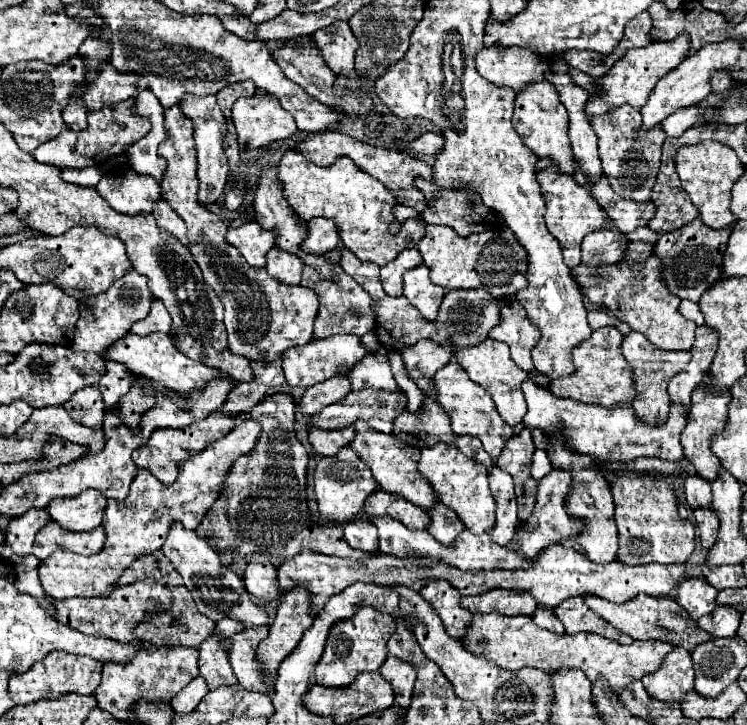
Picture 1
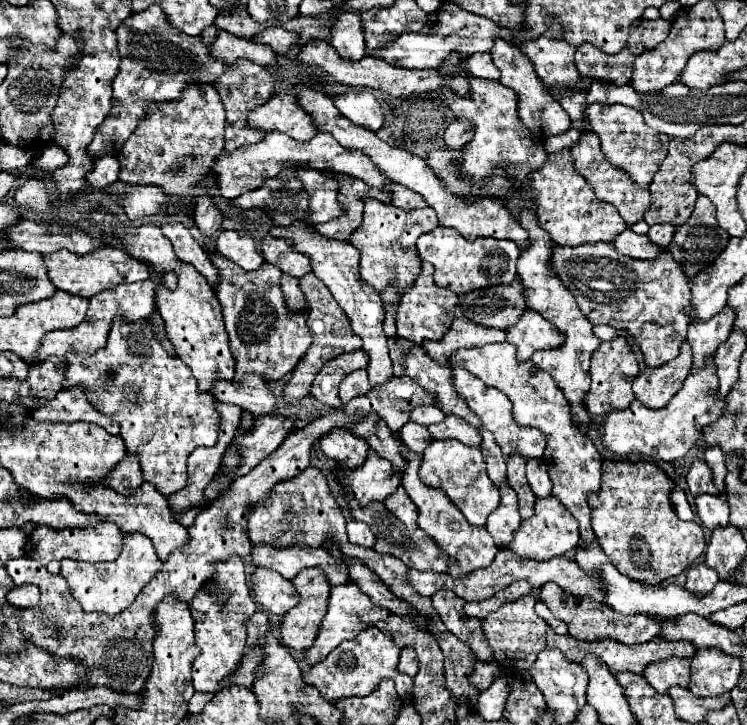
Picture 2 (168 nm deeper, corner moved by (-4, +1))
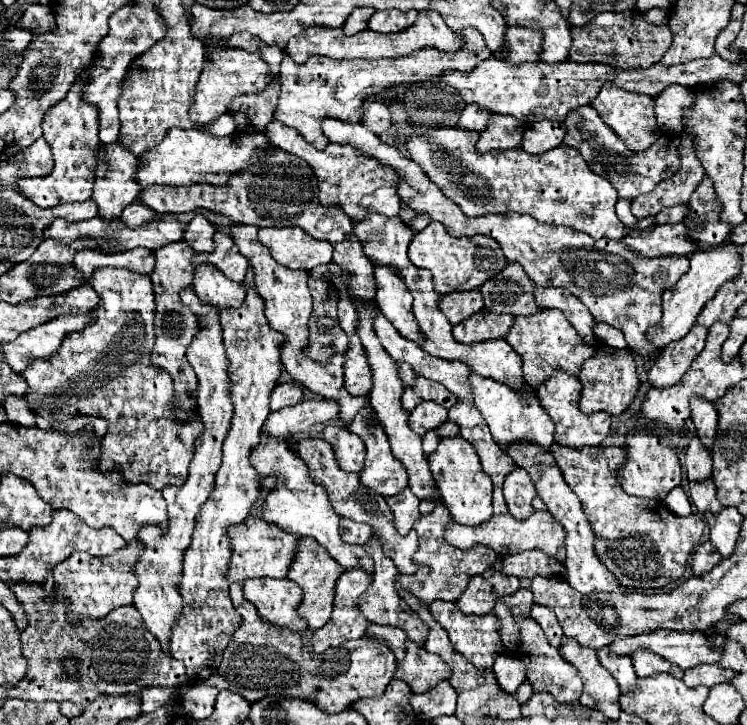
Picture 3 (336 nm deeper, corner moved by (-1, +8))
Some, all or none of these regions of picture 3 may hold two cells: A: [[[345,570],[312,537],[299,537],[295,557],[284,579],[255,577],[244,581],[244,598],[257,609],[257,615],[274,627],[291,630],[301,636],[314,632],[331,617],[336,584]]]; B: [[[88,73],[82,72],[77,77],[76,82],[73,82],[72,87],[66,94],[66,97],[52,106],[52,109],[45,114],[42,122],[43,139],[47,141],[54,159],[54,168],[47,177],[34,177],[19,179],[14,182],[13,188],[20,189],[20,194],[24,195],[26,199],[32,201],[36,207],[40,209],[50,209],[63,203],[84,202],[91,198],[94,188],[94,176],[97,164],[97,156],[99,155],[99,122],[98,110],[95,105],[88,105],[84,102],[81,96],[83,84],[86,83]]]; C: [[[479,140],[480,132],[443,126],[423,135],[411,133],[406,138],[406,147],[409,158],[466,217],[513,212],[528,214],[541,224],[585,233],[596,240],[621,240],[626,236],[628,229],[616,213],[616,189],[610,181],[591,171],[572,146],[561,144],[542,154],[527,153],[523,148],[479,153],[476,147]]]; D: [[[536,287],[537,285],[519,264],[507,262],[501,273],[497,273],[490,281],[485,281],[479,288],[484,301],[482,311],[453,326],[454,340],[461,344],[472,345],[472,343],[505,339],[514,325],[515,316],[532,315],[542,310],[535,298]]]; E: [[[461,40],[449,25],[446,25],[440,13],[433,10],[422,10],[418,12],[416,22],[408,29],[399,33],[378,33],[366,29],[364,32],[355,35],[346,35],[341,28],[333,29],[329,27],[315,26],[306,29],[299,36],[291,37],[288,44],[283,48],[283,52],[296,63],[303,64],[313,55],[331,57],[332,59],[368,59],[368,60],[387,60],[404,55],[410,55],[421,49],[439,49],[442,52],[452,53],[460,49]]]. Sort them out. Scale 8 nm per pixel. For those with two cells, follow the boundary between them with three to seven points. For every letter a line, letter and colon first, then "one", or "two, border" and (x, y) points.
A: two, border (286, 578), (295, 582), (302, 591), (301, 601), (296, 611), (304, 619), (309, 631)
B: one
C: one
D: two, border (483, 308), (494, 312), (506, 312), (514, 316)
E: one

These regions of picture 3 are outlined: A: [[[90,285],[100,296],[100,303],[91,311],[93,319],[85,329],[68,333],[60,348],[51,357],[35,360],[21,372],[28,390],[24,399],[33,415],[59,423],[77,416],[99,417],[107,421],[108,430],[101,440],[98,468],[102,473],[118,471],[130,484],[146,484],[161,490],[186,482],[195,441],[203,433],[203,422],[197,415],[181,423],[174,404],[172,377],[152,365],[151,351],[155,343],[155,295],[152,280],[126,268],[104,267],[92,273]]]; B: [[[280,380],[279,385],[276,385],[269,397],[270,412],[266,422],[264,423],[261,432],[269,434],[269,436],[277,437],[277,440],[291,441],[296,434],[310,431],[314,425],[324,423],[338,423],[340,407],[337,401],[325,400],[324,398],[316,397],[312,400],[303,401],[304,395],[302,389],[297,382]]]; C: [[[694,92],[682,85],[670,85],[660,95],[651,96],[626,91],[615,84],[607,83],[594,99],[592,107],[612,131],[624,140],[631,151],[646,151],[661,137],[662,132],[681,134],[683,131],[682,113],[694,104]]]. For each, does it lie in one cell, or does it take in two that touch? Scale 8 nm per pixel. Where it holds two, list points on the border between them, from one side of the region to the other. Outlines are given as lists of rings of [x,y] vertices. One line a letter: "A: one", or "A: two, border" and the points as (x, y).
A: one
B: two, border (303, 401), (287, 406), (271, 412)
C: two, border (653, 98), (652, 104), (656, 124), (662, 131)

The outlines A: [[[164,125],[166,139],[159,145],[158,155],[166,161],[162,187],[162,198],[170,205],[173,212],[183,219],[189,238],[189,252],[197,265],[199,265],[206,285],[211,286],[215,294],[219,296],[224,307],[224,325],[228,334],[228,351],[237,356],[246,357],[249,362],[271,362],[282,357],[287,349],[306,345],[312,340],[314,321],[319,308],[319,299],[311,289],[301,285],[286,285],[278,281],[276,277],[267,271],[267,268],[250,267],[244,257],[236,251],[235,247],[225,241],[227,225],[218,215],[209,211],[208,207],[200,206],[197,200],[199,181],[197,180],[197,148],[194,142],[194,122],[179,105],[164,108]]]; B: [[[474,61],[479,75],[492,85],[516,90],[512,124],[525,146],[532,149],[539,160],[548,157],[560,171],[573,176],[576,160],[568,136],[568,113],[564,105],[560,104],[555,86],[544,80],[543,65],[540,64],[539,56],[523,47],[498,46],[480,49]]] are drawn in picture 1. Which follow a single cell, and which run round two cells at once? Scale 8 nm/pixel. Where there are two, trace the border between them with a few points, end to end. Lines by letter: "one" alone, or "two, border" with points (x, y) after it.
A: one
B: two, border (543, 80), (534, 80), (516, 92)

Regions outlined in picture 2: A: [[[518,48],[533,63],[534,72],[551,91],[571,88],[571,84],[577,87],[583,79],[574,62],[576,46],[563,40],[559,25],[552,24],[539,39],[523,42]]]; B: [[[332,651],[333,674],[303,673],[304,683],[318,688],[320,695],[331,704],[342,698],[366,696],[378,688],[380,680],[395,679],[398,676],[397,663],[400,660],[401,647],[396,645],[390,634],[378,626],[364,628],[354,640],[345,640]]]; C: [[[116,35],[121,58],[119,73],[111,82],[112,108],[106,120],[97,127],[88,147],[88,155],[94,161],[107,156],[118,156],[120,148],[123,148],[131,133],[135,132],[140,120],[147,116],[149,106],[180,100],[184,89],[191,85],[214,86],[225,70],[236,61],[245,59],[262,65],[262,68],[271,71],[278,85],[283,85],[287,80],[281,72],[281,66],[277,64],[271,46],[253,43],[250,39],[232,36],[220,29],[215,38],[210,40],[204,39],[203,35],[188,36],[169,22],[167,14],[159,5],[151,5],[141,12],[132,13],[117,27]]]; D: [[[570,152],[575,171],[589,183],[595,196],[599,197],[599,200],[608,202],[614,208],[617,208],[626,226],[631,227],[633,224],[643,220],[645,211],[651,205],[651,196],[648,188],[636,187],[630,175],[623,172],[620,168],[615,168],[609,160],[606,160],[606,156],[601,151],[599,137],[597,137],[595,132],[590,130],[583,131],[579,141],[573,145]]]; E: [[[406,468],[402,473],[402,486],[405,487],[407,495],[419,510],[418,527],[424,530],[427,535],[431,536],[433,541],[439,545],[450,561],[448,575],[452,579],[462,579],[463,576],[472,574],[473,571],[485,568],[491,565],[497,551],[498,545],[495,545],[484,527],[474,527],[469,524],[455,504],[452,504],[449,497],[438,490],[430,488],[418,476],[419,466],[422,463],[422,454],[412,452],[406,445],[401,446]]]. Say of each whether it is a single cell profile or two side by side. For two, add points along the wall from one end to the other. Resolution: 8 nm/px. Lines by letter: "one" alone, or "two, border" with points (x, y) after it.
A: one
B: one
C: one
D: one
E: one

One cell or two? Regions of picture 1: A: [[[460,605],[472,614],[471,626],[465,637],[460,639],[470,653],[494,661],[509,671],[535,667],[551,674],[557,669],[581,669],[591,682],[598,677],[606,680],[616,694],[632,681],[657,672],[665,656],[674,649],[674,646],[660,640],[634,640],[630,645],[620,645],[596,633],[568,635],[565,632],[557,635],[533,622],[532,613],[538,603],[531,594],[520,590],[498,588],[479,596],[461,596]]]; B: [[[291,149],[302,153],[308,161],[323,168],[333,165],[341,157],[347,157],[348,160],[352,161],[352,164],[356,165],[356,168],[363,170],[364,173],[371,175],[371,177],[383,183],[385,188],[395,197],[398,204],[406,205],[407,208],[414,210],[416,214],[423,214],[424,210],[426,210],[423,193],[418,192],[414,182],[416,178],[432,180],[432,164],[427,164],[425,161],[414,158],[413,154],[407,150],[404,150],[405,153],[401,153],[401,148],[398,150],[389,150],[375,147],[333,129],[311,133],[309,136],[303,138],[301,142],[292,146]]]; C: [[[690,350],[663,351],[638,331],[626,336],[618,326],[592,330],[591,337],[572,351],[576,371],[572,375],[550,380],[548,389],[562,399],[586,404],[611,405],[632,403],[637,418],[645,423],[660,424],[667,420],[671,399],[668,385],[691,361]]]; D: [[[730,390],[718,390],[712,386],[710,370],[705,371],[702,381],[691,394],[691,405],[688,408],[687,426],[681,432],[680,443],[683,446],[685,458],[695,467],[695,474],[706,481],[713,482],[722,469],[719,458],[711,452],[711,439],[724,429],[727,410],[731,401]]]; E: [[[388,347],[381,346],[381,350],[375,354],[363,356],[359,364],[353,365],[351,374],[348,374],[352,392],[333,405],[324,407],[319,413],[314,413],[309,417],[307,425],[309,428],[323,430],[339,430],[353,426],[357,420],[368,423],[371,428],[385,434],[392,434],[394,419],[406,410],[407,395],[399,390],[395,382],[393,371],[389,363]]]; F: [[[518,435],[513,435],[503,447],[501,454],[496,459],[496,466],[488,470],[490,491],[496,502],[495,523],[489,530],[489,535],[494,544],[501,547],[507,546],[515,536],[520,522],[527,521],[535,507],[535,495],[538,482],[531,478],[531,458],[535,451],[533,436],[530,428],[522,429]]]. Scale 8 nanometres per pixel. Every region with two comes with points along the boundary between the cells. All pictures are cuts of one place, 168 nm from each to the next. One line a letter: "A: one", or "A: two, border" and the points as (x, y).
A: two, border (472, 614), (477, 611), (496, 611), (507, 615), (526, 613), (531, 617)
B: one
C: two, border (624, 336), (620, 348), (622, 357), (632, 371), (635, 388), (632, 402)
D: one
E: two, border (398, 390), (387, 391), (363, 387), (352, 391)
F: two, border (496, 466), (504, 470), (512, 479), (517, 503), (517, 517), (520, 521)

